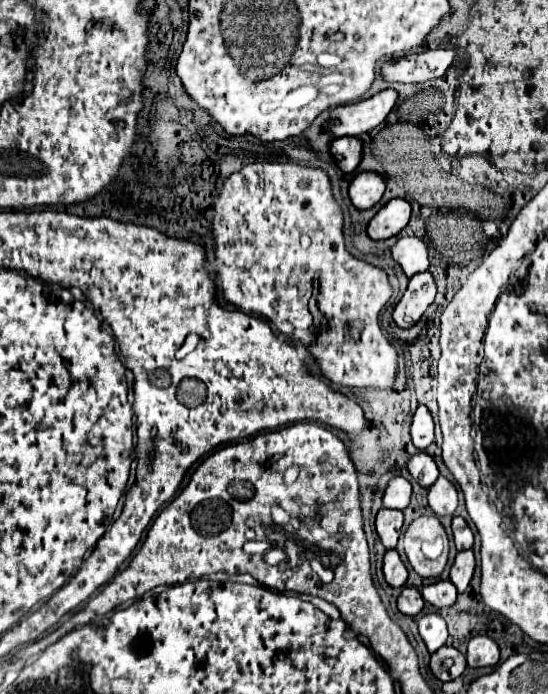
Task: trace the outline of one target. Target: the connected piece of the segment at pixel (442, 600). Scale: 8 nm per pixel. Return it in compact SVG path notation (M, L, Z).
M438 581L438 583L426 585L422 589L422 597L430 605L434 605L436 609L442 609L442 607L454 605L454 601L456 601L456 589L454 589L454 585L450 581Z

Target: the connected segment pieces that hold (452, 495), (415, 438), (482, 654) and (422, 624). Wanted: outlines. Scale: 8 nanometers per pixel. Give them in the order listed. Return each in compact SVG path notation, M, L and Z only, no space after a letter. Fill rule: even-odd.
M440 475L436 479L436 483L430 485L430 489L428 489L428 505L438 517L454 515L454 511L458 507L456 487L446 477Z
M418 405L414 417L412 417L412 427L410 427L412 443L424 451L432 441L434 441L434 421L430 411L424 405Z
M476 635L468 643L468 667L492 667L500 661L500 649L494 639L486 635Z
M438 613L422 615L422 619L418 621L418 629L420 629L420 635L422 635L430 653L434 653L442 645L446 645L448 629L446 629L446 621Z

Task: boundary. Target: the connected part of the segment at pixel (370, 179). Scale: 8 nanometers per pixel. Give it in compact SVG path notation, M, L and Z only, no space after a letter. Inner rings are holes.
M364 171L350 181L348 197L356 209L370 209L380 201L384 191L386 191L384 177L372 171Z

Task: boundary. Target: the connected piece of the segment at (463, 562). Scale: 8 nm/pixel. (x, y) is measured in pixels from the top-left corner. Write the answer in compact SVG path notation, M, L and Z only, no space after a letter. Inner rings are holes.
M466 549L466 551L460 551L454 559L454 565L450 569L450 581L456 585L458 593L462 593L470 579L472 579L472 573L474 573L474 553L472 549Z

